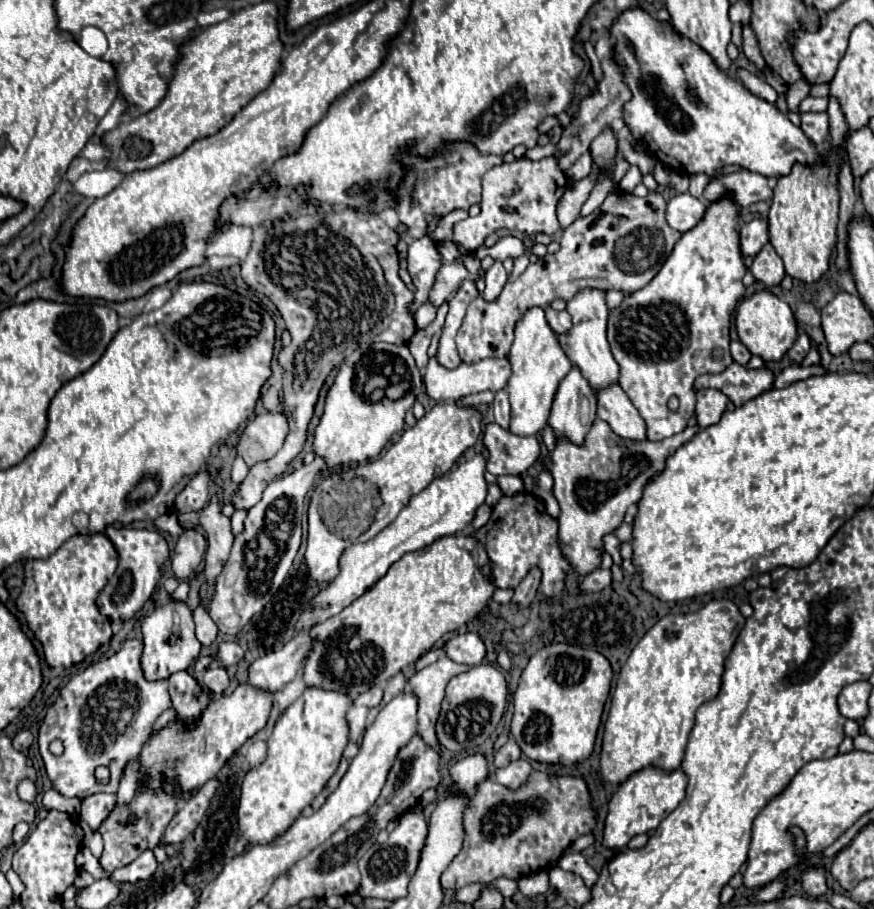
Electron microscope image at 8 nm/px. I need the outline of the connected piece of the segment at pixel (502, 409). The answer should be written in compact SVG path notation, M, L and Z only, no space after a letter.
M498 390L496 392L496 400L494 400L494 416L496 416L496 424L502 426L504 430L510 430L510 404L508 404L508 394L506 390Z

